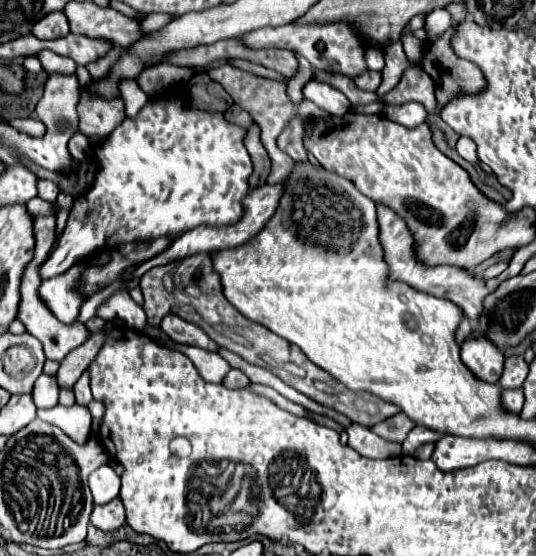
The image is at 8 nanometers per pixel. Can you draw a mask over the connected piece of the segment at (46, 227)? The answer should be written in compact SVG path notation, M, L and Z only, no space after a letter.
M35 217L33 225L35 225L35 239L37 239L35 257L33 257L33 263L29 263L29 267L25 269L25 275L21 279L21 307L19 307L19 317L17 319L21 319L25 323L25 327L27 327L27 331L43 343L43 349L45 349L47 359L63 361L65 355L73 347L83 345L91 337L91 331L87 331L87 327L83 323L69 323L69 325L67 323L61 323L51 313L51 309L43 303L43 299L39 297L39 285L41 285L39 269L41 269L41 265L45 261L45 239L51 239L51 233L55 233L55 217Z

